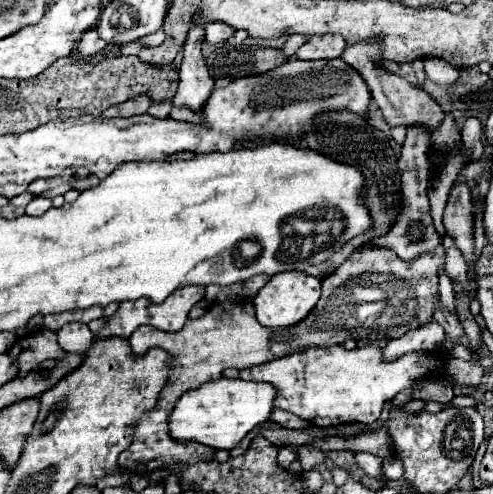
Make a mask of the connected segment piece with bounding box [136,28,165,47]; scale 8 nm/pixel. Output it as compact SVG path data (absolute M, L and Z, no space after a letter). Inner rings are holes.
M162 28L157 30L156 32L149 34L148 36L145 36L144 38L140 38L136 40L137 42L140 42L142 45L155 47L159 46L165 39L165 33Z

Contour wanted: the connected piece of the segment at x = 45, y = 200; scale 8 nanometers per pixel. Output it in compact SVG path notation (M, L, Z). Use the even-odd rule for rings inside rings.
M36 196L36 198L26 206L26 214L30 214L30 216L40 216L40 214L44 214L44 212L50 210L50 208L52 208L52 202L50 202L48 196Z

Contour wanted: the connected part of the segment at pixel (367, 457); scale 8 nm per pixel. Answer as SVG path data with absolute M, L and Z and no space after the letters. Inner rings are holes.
M354 452L354 460L356 464L368 474L368 476L380 476L380 464L382 460L374 454L368 454L368 452Z

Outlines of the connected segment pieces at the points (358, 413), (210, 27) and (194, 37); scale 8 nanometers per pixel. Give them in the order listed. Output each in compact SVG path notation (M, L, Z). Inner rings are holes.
M446 340L440 352L412 352L406 354L394 362L382 362L380 356L380 348L376 344L366 344L360 346L356 350L344 350L344 346L332 346L332 348L308 348L308 350L300 350L296 354L272 360L268 364L258 364L252 366L250 370L240 370L240 378L242 380L252 380L252 382L270 382L278 388L278 398L276 398L276 406L288 412L294 412L296 416L312 422L314 426L320 428L330 428L330 426L340 426L340 424L348 424L350 420L358 420L362 424L370 424L374 420L378 420L382 404L386 400L392 400L400 390L408 388L414 380L428 376L430 372L434 372L436 368L440 368L444 364L444 350L450 348L454 342Z
M220 22L206 24L206 42L210 42L210 44L222 44L232 34L234 34L234 28L228 28L226 24L220 24Z
M192 24L192 32L188 32L188 40L184 42L180 84L174 96L174 106L188 106L194 112L202 108L202 104L212 94L212 86L214 86L214 80L208 74L208 68L200 54L202 42L204 42L204 24L200 24L200 28Z

